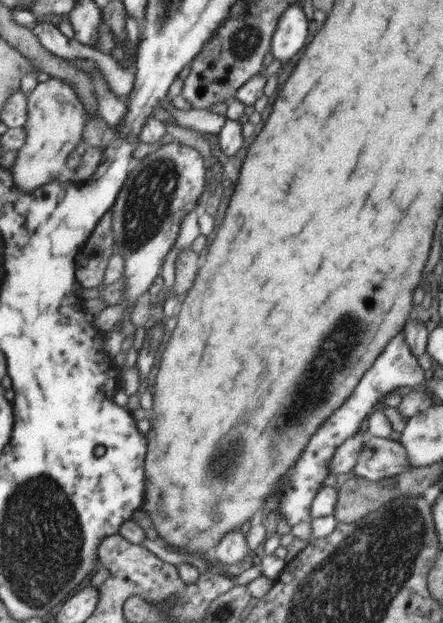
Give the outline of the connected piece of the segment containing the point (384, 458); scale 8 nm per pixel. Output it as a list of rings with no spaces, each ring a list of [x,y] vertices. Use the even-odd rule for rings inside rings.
[[[374,436],[366,439],[353,467],[355,476],[375,482],[416,468],[411,466],[406,448],[400,440]]]

